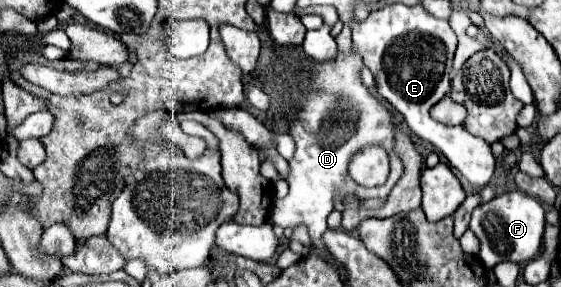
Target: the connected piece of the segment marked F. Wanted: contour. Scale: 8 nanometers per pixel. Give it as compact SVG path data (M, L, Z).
M522 191L502 193L502 195L496 195L490 203L474 209L470 227L480 239L480 259L488 269L492 269L500 261L528 263L534 257L538 257L542 251L544 209L538 199Z

